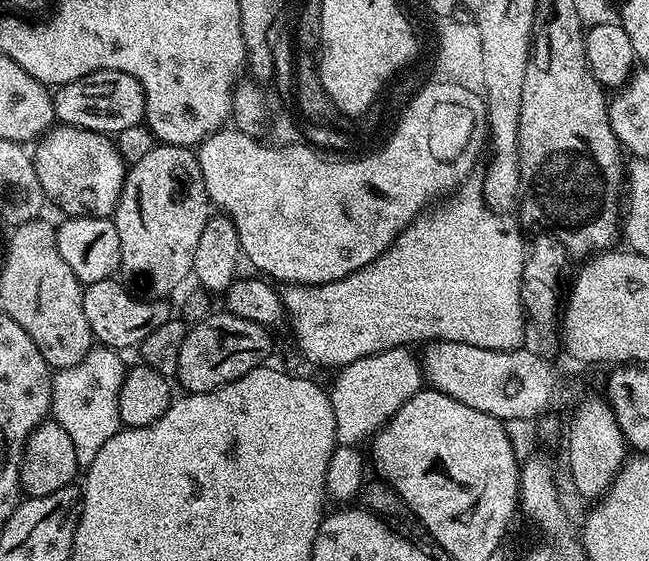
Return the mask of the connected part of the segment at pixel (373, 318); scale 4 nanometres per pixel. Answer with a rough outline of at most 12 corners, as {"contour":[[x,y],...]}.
{"contour":[[465,183],[279,289],[312,364],[525,343],[521,225]]}

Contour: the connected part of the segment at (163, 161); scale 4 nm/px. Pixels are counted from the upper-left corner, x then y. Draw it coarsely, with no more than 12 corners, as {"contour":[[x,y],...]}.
{"contour":[[192,148],[127,169],[120,272],[153,297],[192,276],[210,201]]}

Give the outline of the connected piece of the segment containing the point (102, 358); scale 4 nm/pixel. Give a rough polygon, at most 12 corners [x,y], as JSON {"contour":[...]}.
{"contour":[[93,347],[52,378],[51,419],[87,470],[122,423],[126,365]]}

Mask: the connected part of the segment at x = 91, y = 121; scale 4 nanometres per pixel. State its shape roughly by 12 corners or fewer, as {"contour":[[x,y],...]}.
{"contour":[[92,72],[55,89],[61,125],[115,134],[144,120],[130,74]]}

